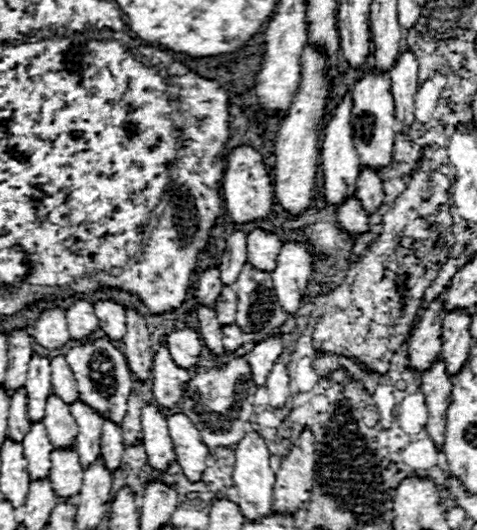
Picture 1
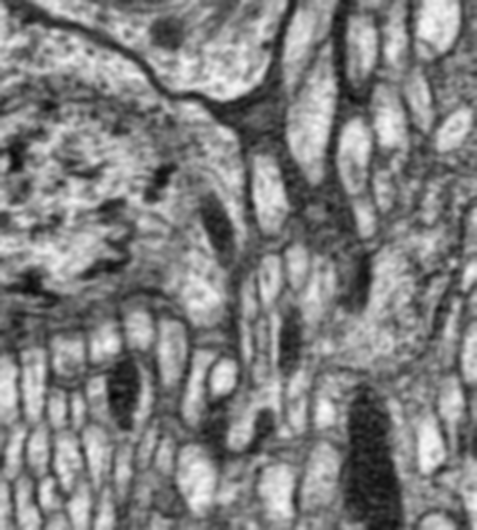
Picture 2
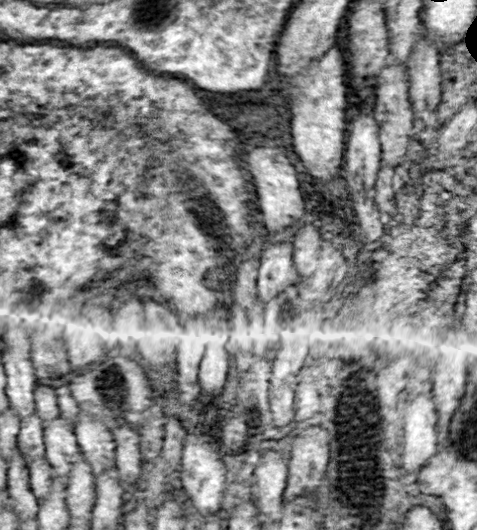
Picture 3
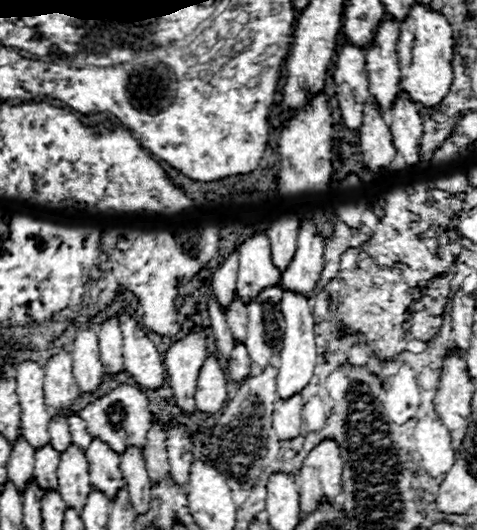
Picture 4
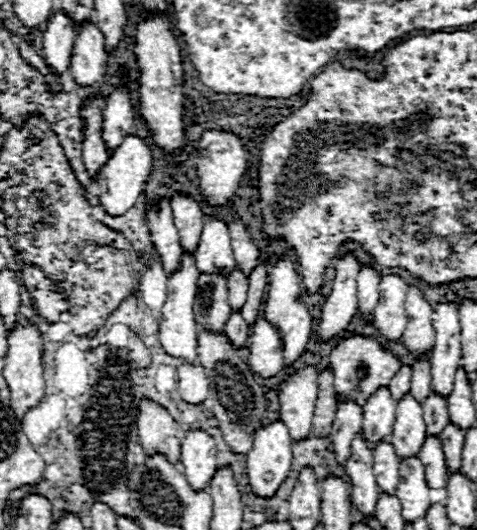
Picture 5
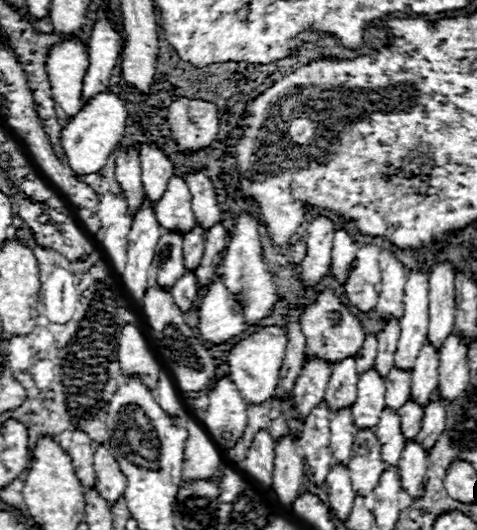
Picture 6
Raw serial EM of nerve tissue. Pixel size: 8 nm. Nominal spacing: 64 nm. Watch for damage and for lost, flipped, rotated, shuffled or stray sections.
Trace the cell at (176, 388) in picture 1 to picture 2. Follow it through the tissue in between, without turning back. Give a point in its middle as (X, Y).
(194, 399)

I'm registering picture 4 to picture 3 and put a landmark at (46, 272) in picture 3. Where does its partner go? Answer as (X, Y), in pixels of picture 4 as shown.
(38, 307)

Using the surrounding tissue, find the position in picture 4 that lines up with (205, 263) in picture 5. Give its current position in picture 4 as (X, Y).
(265, 272)

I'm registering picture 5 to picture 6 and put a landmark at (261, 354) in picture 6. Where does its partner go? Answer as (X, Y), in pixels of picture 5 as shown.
(299, 383)

